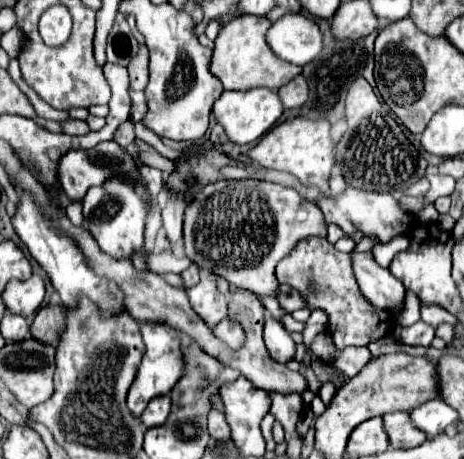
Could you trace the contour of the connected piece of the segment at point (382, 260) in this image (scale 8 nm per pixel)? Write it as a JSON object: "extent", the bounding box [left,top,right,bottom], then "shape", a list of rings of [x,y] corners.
{"extent":[371,235,409,267],"shape":[[[401,235],[401,237],[397,237],[395,241],[391,241],[387,245],[375,245],[371,249],[371,253],[373,253],[373,259],[377,259],[377,263],[381,267],[389,267],[391,259],[395,257],[395,253],[403,251],[403,247],[409,247],[409,237],[407,235]]]}

